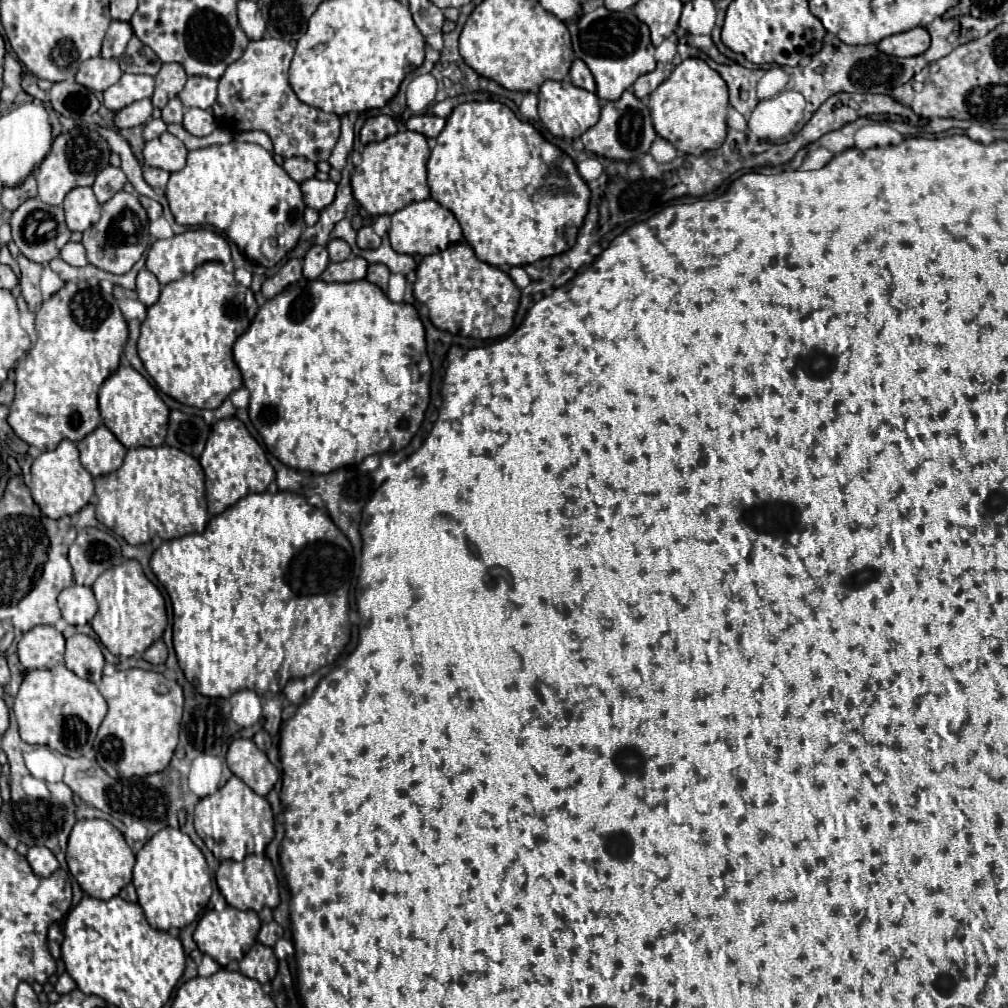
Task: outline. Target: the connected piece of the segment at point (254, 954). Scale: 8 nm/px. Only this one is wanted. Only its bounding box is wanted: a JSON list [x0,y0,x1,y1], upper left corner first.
[239,942,278,983]

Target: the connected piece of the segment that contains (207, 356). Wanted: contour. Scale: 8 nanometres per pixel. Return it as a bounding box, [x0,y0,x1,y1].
[137,263,257,409]

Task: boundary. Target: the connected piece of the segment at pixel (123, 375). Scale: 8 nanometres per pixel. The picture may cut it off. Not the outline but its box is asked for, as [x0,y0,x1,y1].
[99,365,169,447]

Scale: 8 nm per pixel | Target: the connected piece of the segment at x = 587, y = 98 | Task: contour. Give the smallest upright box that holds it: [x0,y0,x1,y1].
[539,79,601,139]

